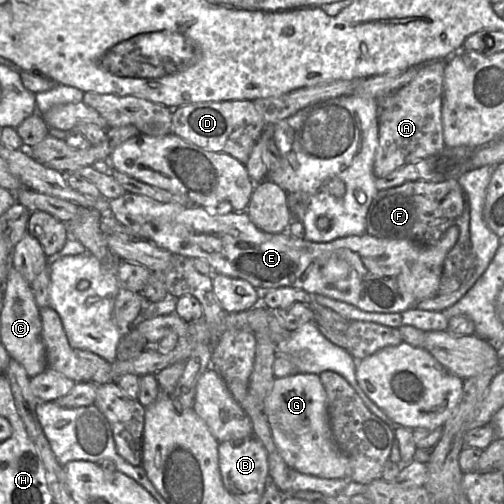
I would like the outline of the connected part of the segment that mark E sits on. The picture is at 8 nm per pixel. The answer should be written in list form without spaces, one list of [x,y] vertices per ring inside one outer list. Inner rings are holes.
[[[127,192],[107,202],[107,213],[133,237],[147,240],[172,254],[192,259],[202,258],[210,264],[213,274],[246,280],[260,292],[280,287],[299,288],[313,296],[324,295],[352,304],[366,312],[379,313],[403,312],[414,308],[425,299],[434,298],[438,294],[445,258],[459,237],[459,228],[451,226],[433,245],[419,244],[410,239],[378,238],[368,233],[316,243],[296,239],[287,232],[263,232],[251,221],[246,210],[217,215],[202,207],[164,204]]]

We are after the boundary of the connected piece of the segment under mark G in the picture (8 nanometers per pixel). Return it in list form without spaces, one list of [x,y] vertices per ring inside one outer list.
[[[294,373],[275,378],[264,408],[274,442],[290,469],[321,478],[349,478],[349,462],[334,441],[328,397],[318,374]]]

